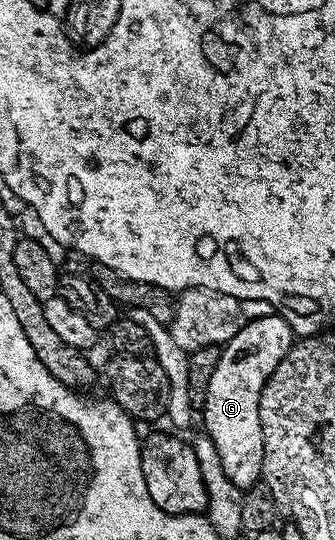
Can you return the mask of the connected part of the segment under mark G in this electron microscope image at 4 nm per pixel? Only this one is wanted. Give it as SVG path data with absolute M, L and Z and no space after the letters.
M275 314L243 323L239 332L222 348L222 357L216 366L216 374L212 374L206 395L204 432L216 446L216 454L220 454L220 466L224 466L224 474L232 478L237 488L245 490L261 481L264 438L258 409L260 394L272 370L276 370L295 339L290 323Z

